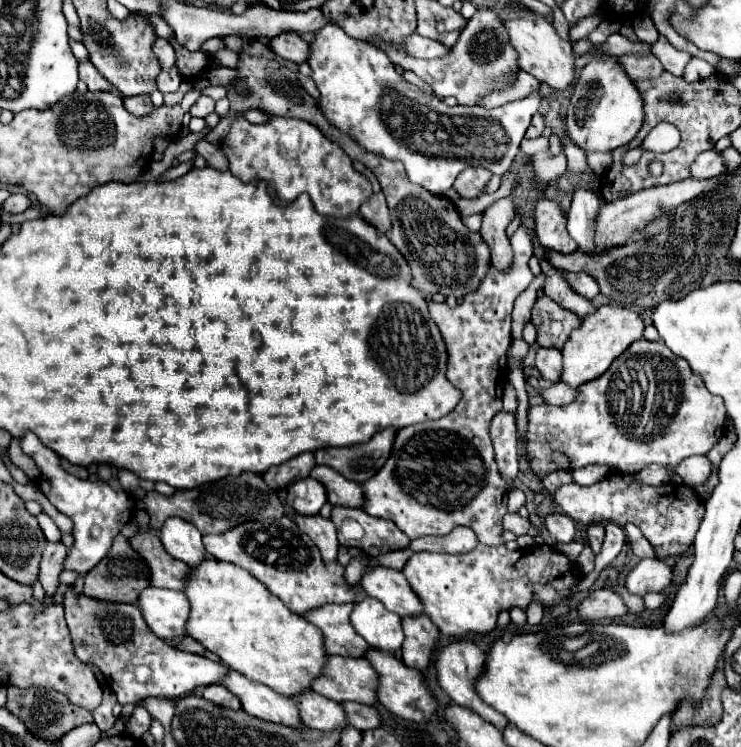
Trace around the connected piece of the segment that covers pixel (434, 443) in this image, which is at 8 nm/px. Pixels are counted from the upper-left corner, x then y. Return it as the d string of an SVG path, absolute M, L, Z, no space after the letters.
M521 225L510 237L513 248L513 265L507 273L489 267L479 291L465 295L463 303L450 307L446 302L429 303L429 315L441 331L447 347L447 379L462 392L461 405L439 421L419 423L399 429L391 457L385 467L363 483L365 491L365 511L379 519L393 521L409 539L425 535L447 535L455 527L463 525L475 531L479 543L489 547L503 545L503 525L501 519L507 513L507 483L501 479L493 455L493 443L489 437L489 425L495 413L501 411L501 395L507 383L507 349L511 345L511 311L519 293L531 283L533 273L529 271L529 259L534 255L533 237Z

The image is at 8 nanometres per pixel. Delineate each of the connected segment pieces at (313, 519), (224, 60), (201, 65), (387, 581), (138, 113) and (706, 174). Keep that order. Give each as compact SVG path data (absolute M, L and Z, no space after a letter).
M293 513L293 521L297 523L297 527L307 533L311 537L311 541L319 547L321 557L325 561L333 561L337 559L337 533L335 533L335 525L331 519L325 519L321 515L299 515Z
M223 47L223 49L217 51L217 59L219 59L219 63L223 67L231 67L233 69L237 65L237 53L231 51L231 49L227 49L227 47Z
M173 41L173 49L175 49L175 55L177 55L177 67L179 67L179 73L185 77L185 79L193 79L195 75L203 73L209 65L209 55L203 53L203 51L187 51L185 47L181 47L177 41Z
M387 567L369 569L363 575L361 585L369 597L379 599L389 611L401 617L411 617L411 615L417 617L425 613L417 593L409 587L401 571L387 569Z
M139 95L139 97L125 97L123 99L125 103L125 109L135 115L135 117L145 117L145 115L151 115L155 105L151 103L149 95Z
M711 149L711 151L703 151L703 155L699 155L699 159L693 163L691 167L691 177L697 179L709 179L709 177L717 177L725 171L725 163L719 151Z

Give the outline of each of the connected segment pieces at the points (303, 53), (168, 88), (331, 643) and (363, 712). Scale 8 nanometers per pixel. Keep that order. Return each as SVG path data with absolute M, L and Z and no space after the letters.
M283 33L271 41L273 51L289 61L305 63L309 59L309 43L303 41L297 33Z
M173 67L171 71L161 71L159 79L157 79L157 89L161 93L175 93L181 85L183 77L177 73L177 67Z
M325 605L315 611L309 611L305 619L319 627L325 635L325 649L329 655L343 655L343 657L365 657L371 645L363 643L355 629L351 627L349 615L353 605Z
M343 703L347 711L349 725L359 729L359 731L369 731L369 729L379 729L381 727L381 717L375 707L367 707L361 703Z

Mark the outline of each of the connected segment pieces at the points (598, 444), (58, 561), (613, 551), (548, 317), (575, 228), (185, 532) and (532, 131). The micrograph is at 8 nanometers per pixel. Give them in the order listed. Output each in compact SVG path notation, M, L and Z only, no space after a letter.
M637 339L633 341L611 367L595 381L579 387L577 397L563 407L537 405L527 415L527 463L537 479L557 469L579 469L591 463L605 465L623 473L637 473L647 465L663 465L671 471L691 455L707 455L721 439L725 425L725 403L717 395L711 395L699 375L695 375L685 359L673 355L673 351L661 341Z
M47 543L43 551L43 561L41 561L41 573L39 581L43 585L45 597L53 597L59 587L59 575L65 569L63 561L67 557L67 549L63 543Z
M605 523L605 539L603 539L603 547L601 553L595 559L595 569L605 569L623 549L625 545L625 529L621 525L615 523Z
M545 295L537 299L531 321L537 327L537 343L541 347L555 349L561 349L571 331L581 325L581 319L577 315L571 315L571 311L563 311L563 307L559 307Z
M575 191L571 199L571 209L567 211L567 231L577 241L579 249L591 251L593 245L593 223L599 207L605 201L601 194L589 191Z
M167 519L163 525L161 543L167 549L167 553L189 567L197 567L207 559L207 551L203 547L203 535L199 529L183 519Z
M535 113L531 125L529 125L527 133L525 133L525 139L535 139L535 137L539 137L539 135L543 133L543 129L545 129L545 121L543 121L543 117L541 117L539 113Z

